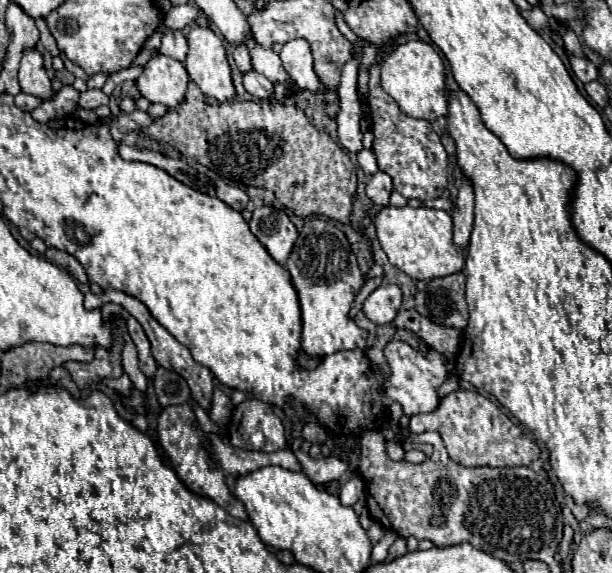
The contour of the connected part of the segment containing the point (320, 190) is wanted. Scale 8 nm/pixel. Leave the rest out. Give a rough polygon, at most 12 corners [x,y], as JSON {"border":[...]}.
{"border":[[292,96],[186,100],[142,134],[296,216],[350,224],[356,170]]}

